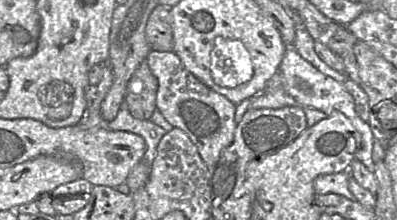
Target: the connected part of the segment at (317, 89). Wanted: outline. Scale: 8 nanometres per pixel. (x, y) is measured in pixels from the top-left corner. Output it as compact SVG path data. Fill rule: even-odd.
M287 47L279 67L283 77L283 87L286 92L295 98L301 107L315 108L323 111L328 116L334 113L343 113L352 122L362 137L362 146L356 154L356 160L362 162L368 170L374 173L375 162L373 160L374 136L367 122L363 121L355 110L355 102L352 95L340 83L323 74L311 63L305 60L294 48Z

